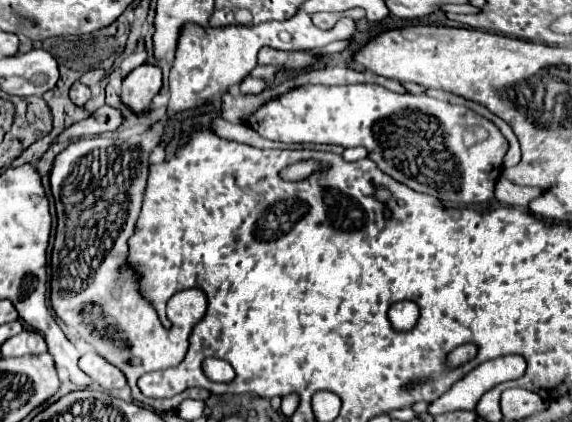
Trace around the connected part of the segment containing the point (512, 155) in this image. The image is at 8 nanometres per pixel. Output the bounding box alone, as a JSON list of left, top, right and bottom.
[487,113,521,168]

